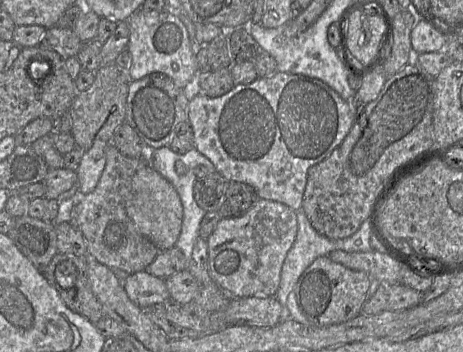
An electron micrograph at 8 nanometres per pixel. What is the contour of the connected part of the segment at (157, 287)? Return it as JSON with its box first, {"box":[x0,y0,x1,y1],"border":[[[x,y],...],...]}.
{"box":[122,271,170,309],"border":[[[140,271],[128,274],[122,283],[130,300],[142,309],[170,301],[165,279],[153,276],[148,272]]]}

